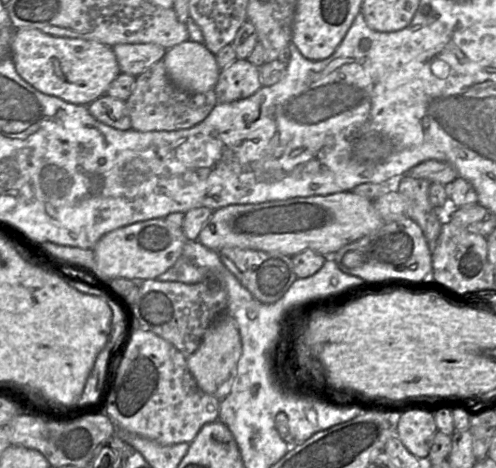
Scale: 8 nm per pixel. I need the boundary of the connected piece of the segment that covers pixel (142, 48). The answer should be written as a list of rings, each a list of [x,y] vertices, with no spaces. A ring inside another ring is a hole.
[[[154,43],[116,44],[112,47],[121,73],[134,77],[163,59],[166,50]]]

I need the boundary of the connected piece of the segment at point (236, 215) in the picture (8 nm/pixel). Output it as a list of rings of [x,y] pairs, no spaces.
[[[348,191],[260,204],[235,204],[221,207],[214,210],[203,225],[198,241],[215,251],[237,247],[276,252],[289,257],[305,250],[326,255],[336,253],[345,245],[376,232],[383,224],[373,201]]]

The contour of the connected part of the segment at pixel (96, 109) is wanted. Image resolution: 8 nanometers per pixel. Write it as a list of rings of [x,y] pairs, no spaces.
[[[104,94],[87,108],[95,119],[110,127],[124,131],[132,128],[125,101]]]

